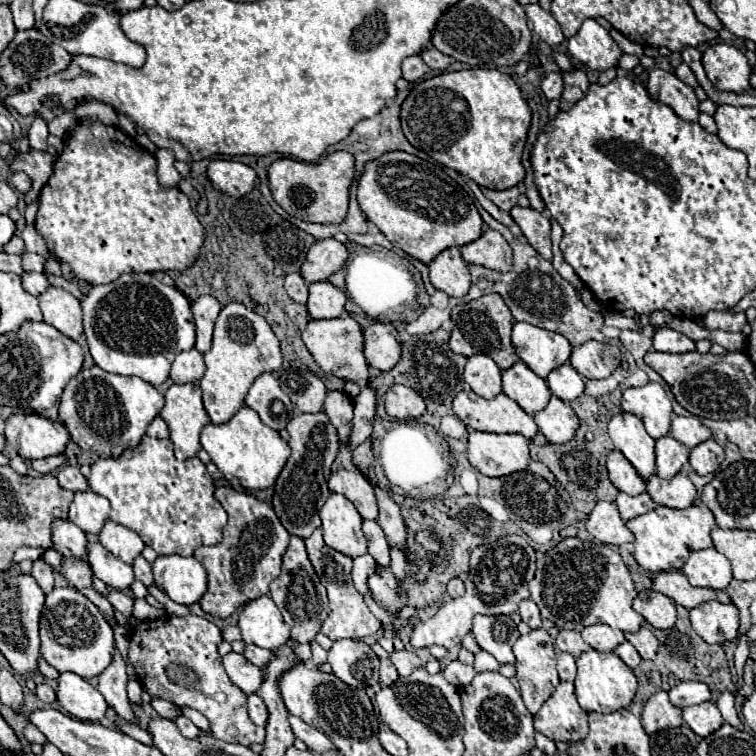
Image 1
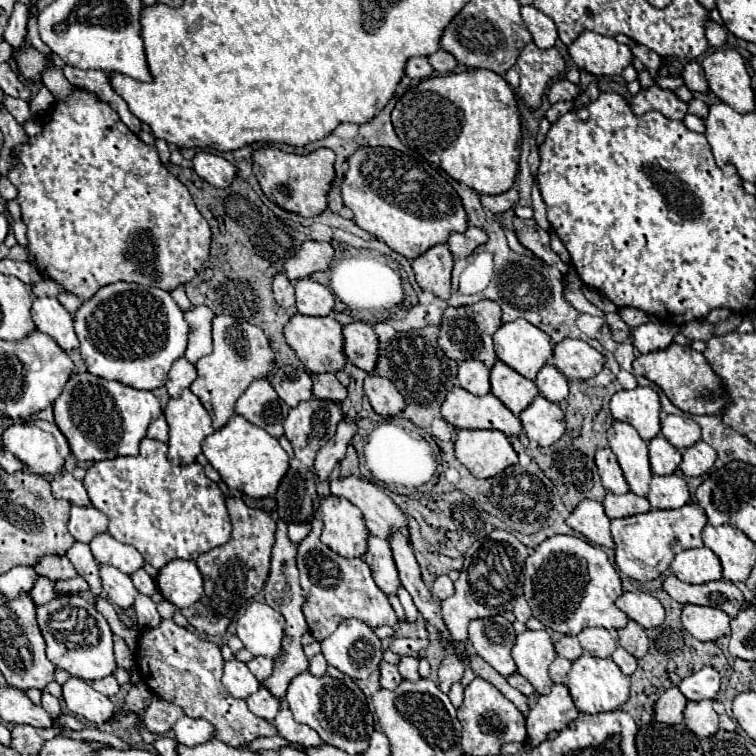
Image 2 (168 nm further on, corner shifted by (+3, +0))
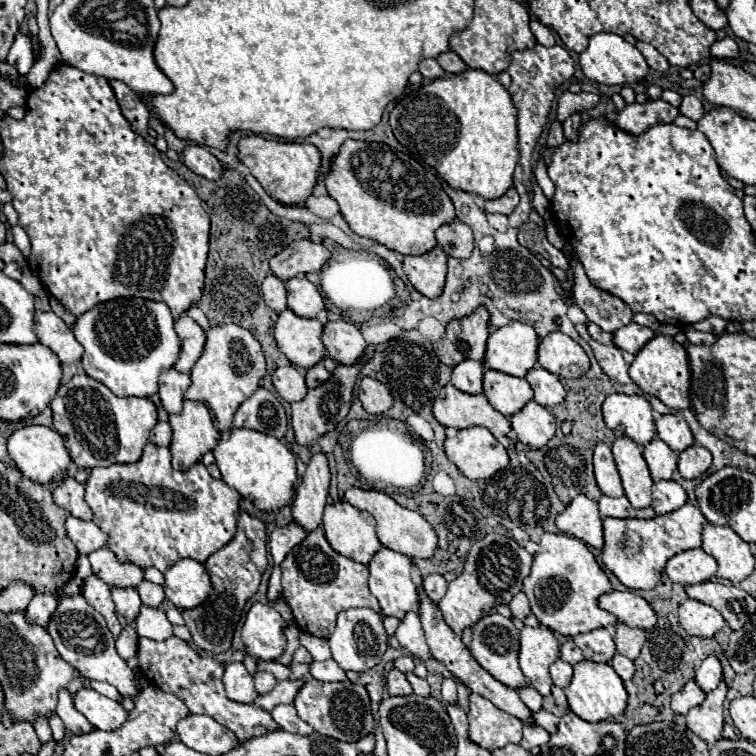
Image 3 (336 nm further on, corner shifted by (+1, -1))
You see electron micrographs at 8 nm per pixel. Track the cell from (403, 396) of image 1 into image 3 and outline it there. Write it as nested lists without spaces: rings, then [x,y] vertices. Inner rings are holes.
[[[362,378],[358,400],[362,402],[368,414],[376,414],[376,416],[384,414],[392,404],[392,396],[388,388],[384,384],[378,384],[378,380],[374,378]]]

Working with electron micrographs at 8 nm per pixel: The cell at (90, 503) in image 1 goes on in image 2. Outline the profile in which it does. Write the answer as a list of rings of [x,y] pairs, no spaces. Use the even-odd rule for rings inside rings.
[[[72,505],[68,531],[72,533],[72,537],[76,541],[90,543],[90,539],[98,533],[104,533],[106,527],[108,527],[108,517],[100,509],[92,507],[92,505],[88,505],[88,507]]]

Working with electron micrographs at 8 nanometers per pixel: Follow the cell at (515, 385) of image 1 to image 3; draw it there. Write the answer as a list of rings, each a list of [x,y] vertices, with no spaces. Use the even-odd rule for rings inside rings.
[[[484,372],[484,396],[504,416],[512,416],[524,408],[534,396],[530,384],[524,378],[516,378],[504,372]]]

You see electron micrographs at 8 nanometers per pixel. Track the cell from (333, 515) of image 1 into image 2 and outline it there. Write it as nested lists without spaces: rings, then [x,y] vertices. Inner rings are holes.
[[[328,495],[320,503],[320,517],[324,523],[322,529],[322,543],[326,543],[334,553],[342,557],[362,557],[366,551],[366,539],[368,539],[368,529],[364,527],[362,513],[356,505],[352,505],[348,499]]]

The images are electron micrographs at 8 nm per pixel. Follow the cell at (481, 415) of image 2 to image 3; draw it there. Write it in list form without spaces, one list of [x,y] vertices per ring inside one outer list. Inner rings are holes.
[[[446,384],[432,404],[434,418],[442,426],[450,428],[472,428],[482,426],[488,428],[496,438],[506,436],[510,432],[510,422],[498,410],[490,406],[484,394],[464,394],[458,392],[452,384]]]

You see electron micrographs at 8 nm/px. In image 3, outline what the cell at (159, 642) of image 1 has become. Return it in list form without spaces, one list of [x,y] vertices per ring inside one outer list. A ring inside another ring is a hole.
[[[176,636],[162,640],[162,642],[156,642],[150,638],[138,638],[136,658],[138,658],[140,672],[154,686],[178,696],[188,706],[190,714],[206,714],[214,718],[216,722],[220,722],[222,726],[230,728],[240,742],[278,730],[278,724],[274,722],[270,712],[256,708],[252,704],[238,704],[238,702],[228,700],[224,694],[224,684],[222,684],[224,666],[216,662],[212,656],[200,654],[192,646],[188,646],[184,640]]]

